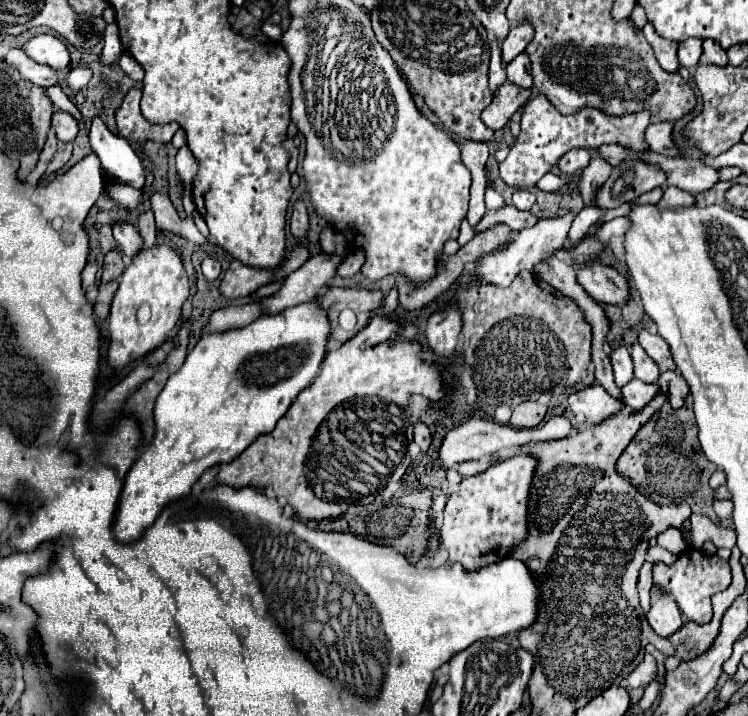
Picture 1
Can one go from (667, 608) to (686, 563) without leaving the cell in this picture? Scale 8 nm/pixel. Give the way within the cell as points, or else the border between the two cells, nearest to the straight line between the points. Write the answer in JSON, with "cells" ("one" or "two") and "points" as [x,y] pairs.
{"cells":"two","points":[[658,592],[673,597],[686,621]]}

